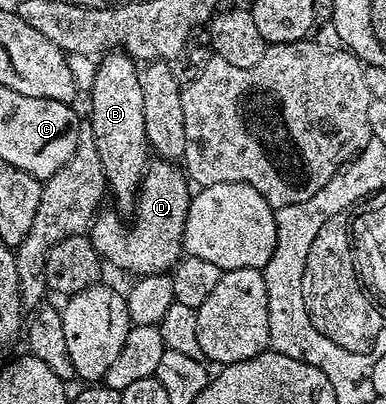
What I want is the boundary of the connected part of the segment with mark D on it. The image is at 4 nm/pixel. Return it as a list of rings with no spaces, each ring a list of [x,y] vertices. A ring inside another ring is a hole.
[[[153,160],[145,167],[145,179],[141,181],[141,189],[137,191],[137,204],[132,211],[133,223],[125,227],[117,217],[116,209],[102,209],[89,227],[88,237],[95,244],[102,259],[109,262],[117,270],[126,270],[132,276],[143,274],[163,274],[172,271],[183,254],[185,240],[185,221],[191,197],[191,183],[182,167],[169,160]]]

